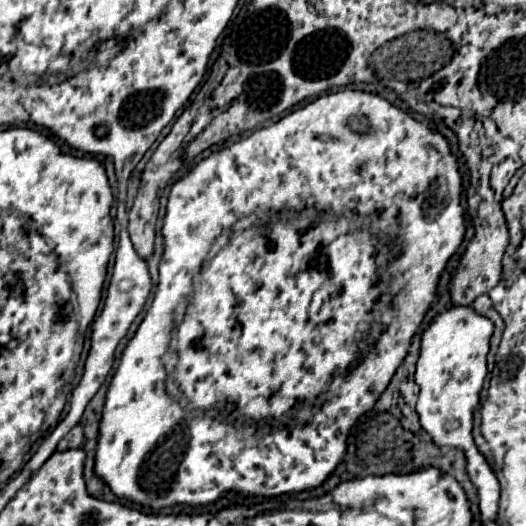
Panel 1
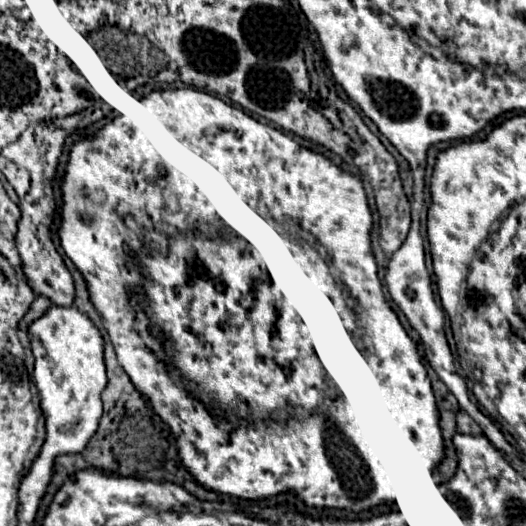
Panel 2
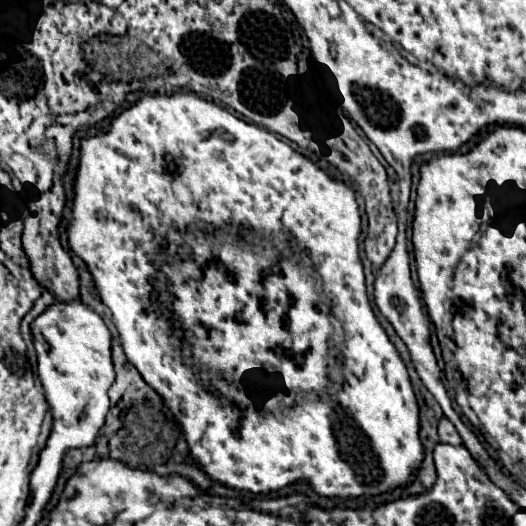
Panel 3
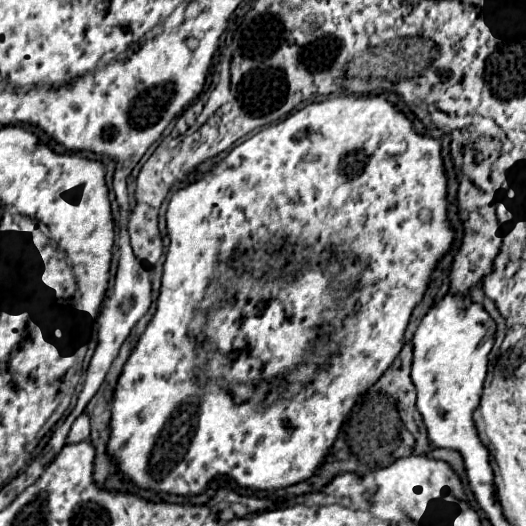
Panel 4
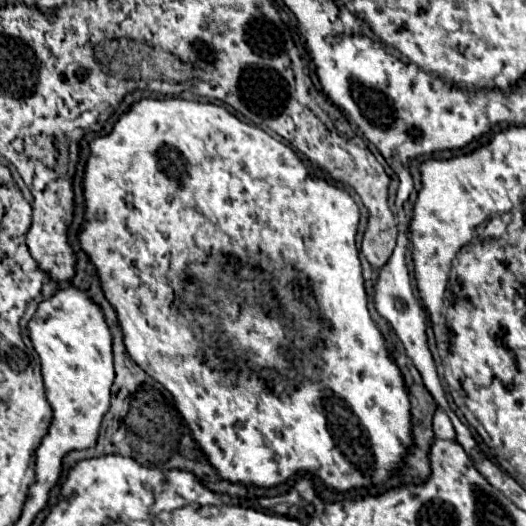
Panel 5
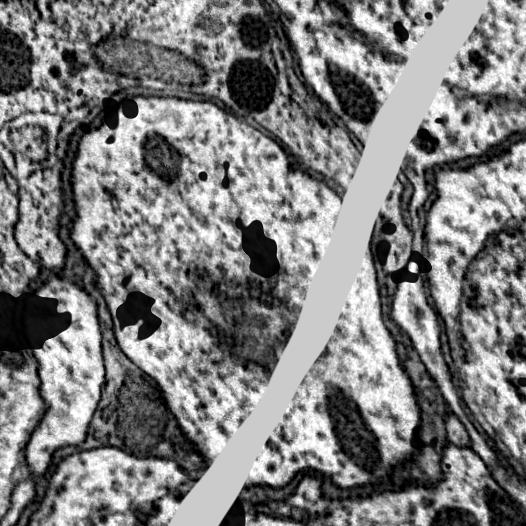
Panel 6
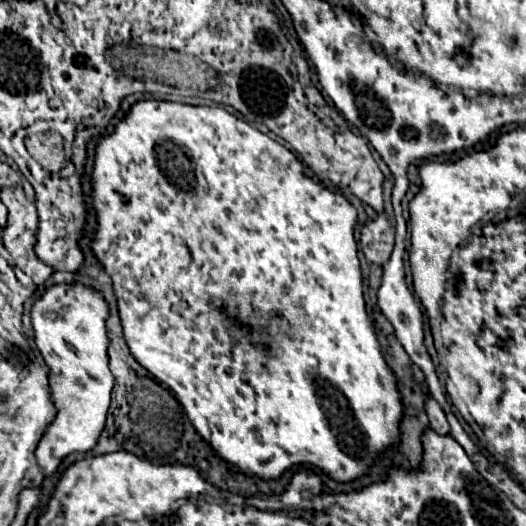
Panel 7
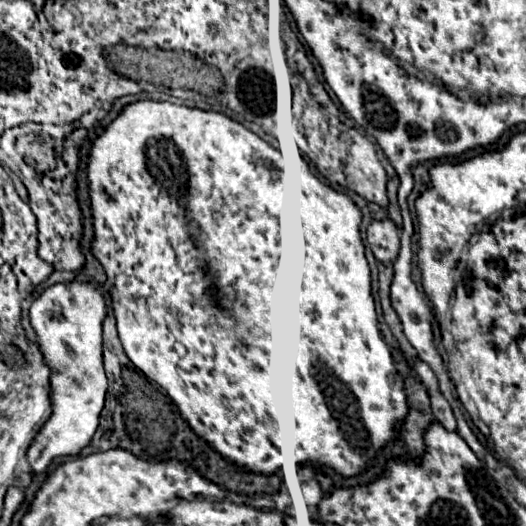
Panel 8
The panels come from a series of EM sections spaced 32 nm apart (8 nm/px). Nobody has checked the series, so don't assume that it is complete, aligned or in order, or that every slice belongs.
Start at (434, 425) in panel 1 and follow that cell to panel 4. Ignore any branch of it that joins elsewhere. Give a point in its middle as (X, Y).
(450, 347)

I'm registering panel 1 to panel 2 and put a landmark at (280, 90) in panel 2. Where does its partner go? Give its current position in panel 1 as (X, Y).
(251, 94)

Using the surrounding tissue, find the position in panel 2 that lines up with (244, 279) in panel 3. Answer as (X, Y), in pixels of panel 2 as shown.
(232, 287)

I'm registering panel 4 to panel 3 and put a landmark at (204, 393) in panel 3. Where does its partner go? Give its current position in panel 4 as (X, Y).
(321, 393)

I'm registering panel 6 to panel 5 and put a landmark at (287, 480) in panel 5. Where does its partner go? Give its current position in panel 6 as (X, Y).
(293, 483)

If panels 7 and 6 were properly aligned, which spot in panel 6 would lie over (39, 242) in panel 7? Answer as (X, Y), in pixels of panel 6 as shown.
(24, 234)

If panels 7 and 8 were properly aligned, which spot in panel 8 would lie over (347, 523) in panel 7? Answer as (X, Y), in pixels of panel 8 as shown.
(353, 523)

